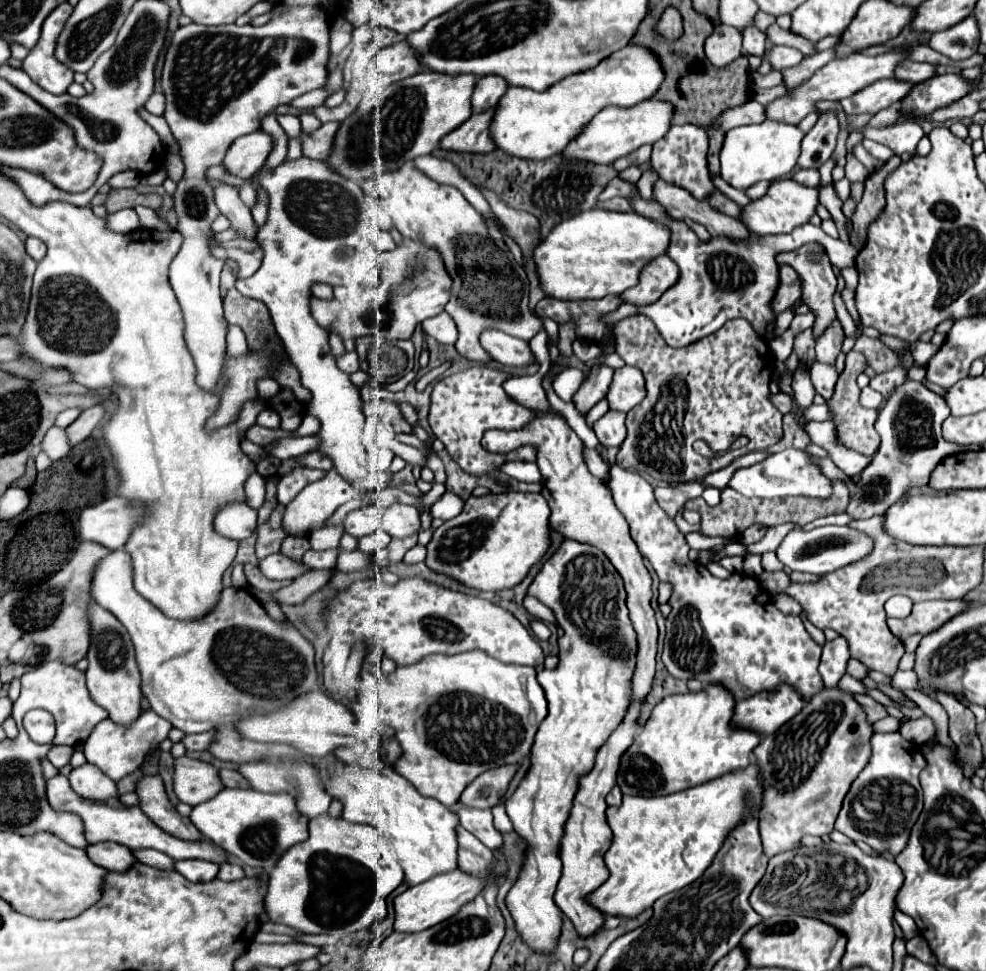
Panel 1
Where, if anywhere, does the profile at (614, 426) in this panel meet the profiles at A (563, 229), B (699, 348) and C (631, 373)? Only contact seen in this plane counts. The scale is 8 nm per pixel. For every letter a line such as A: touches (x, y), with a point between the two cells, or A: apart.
A: apart
B: touches (626, 430)
C: touches (618, 410)

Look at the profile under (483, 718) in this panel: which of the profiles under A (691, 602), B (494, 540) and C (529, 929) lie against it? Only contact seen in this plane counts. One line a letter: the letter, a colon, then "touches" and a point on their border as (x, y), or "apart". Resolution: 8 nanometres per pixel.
A: apart
B: apart
C: touches (547, 710)

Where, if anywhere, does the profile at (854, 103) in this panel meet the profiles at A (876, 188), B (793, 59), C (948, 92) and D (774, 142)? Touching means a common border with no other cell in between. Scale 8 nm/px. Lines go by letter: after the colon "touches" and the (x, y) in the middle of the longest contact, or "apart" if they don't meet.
A: apart
B: apart
C: touches (906, 93)
D: apart

